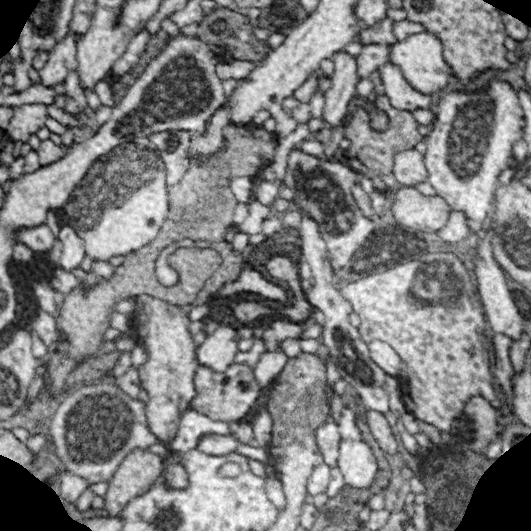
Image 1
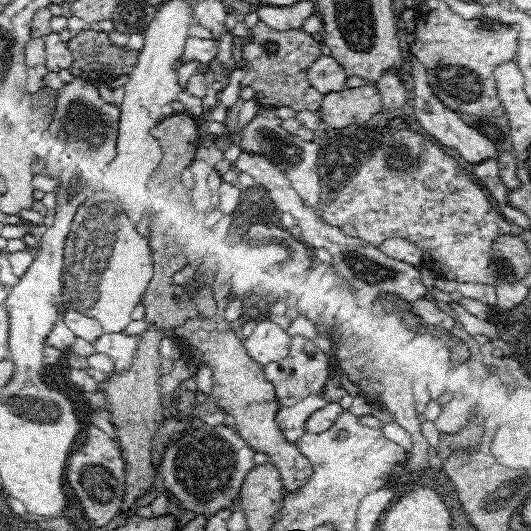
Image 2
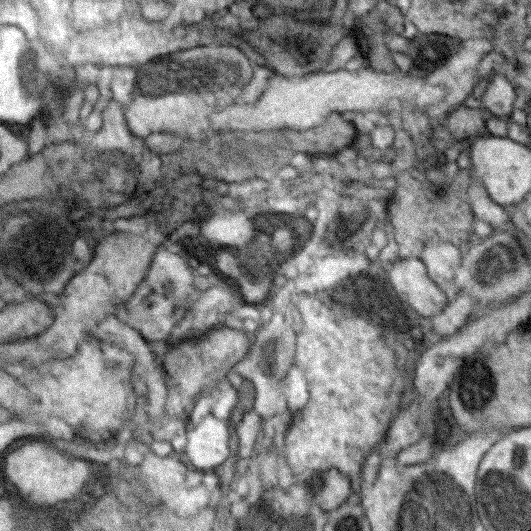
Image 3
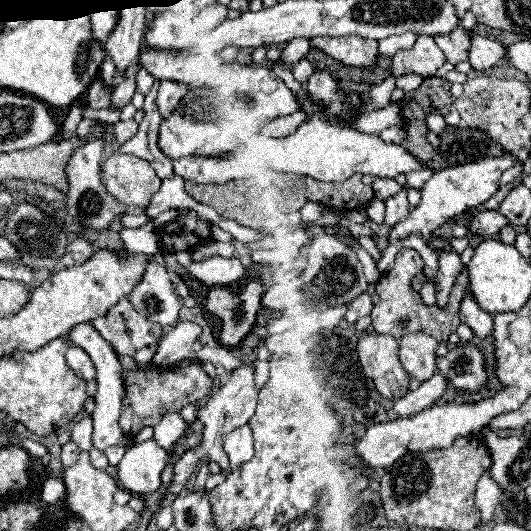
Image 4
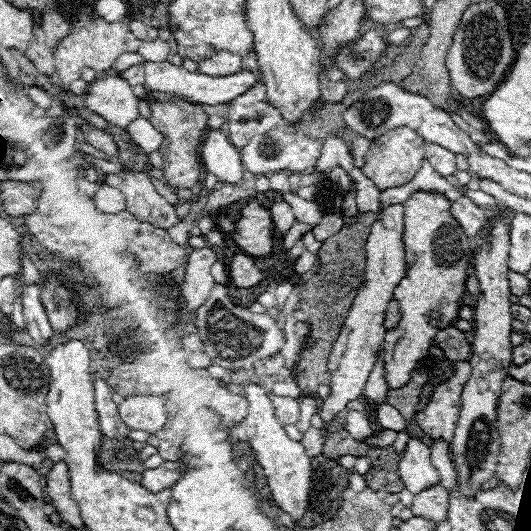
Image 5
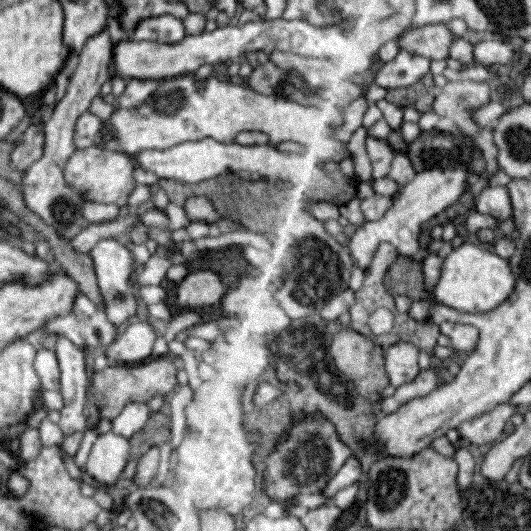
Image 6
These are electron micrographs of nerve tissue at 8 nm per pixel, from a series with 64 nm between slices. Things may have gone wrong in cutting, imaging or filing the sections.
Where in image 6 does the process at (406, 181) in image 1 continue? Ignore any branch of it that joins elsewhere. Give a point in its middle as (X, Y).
(402, 362)

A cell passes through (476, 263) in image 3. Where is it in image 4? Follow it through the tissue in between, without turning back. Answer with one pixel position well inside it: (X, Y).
(464, 365)

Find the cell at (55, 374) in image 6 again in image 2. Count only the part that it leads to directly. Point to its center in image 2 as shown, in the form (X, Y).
(322, 420)

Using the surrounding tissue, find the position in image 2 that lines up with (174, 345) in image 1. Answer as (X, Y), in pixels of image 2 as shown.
(226, 357)

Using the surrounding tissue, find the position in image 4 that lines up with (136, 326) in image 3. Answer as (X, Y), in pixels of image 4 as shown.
(109, 335)

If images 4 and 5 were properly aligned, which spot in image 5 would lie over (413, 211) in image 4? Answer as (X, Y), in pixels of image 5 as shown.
(277, 426)

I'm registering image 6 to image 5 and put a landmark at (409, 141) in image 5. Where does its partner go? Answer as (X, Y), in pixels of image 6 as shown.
(79, 163)

